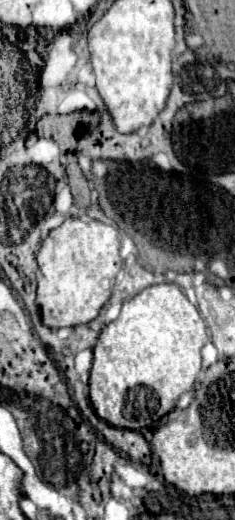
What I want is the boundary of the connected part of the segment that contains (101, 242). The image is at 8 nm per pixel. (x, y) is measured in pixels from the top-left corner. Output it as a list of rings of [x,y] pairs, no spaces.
[[[68,218],[60,228],[52,230],[42,242],[38,254],[38,298],[42,324],[48,328],[64,328],[92,322],[100,308],[108,302],[116,274],[122,270],[120,234],[114,226],[98,220]]]

